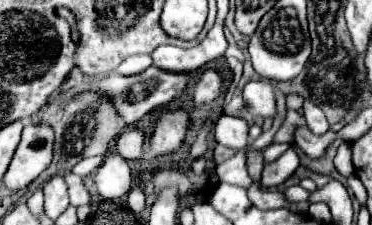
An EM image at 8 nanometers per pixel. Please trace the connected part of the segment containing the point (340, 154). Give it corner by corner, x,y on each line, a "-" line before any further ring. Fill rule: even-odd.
341,142
341,146
337,148
337,156
335,156
335,168
347,178
351,174
355,174
353,162
351,162
351,142

